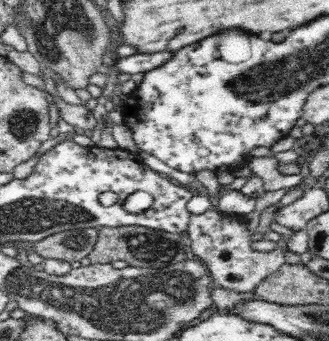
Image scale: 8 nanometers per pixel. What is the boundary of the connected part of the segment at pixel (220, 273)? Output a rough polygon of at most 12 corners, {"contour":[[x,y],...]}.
{"contour":[[191,214],[191,252],[217,286],[252,291],[285,263],[250,249],[242,215]]}

